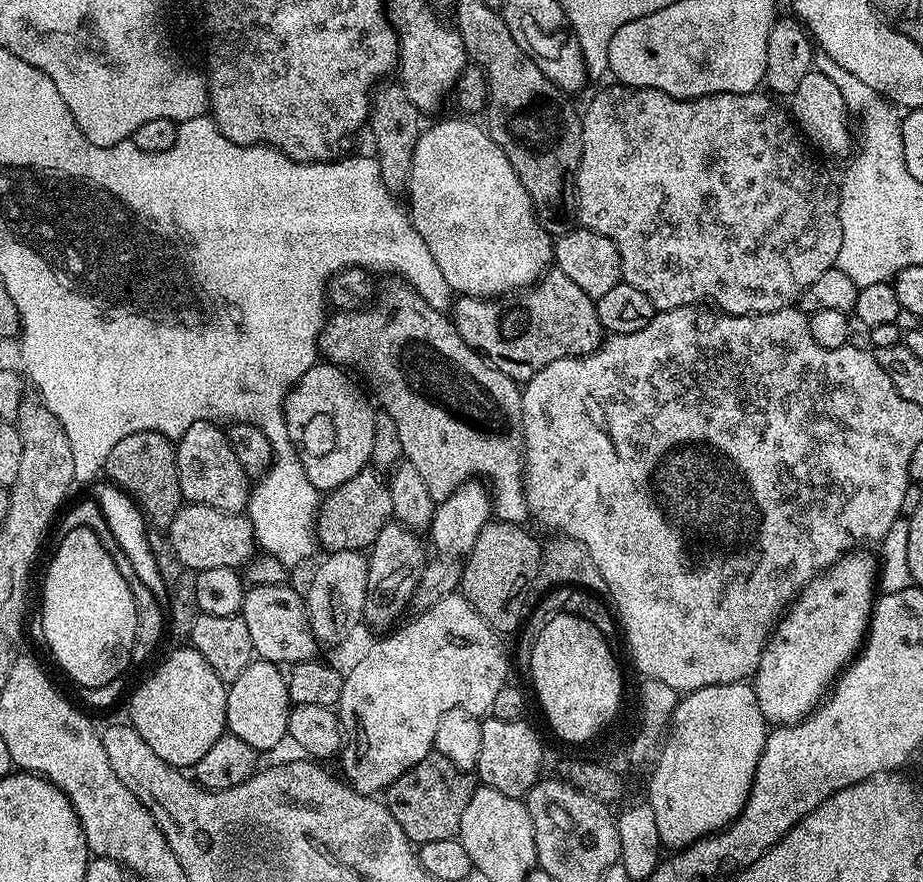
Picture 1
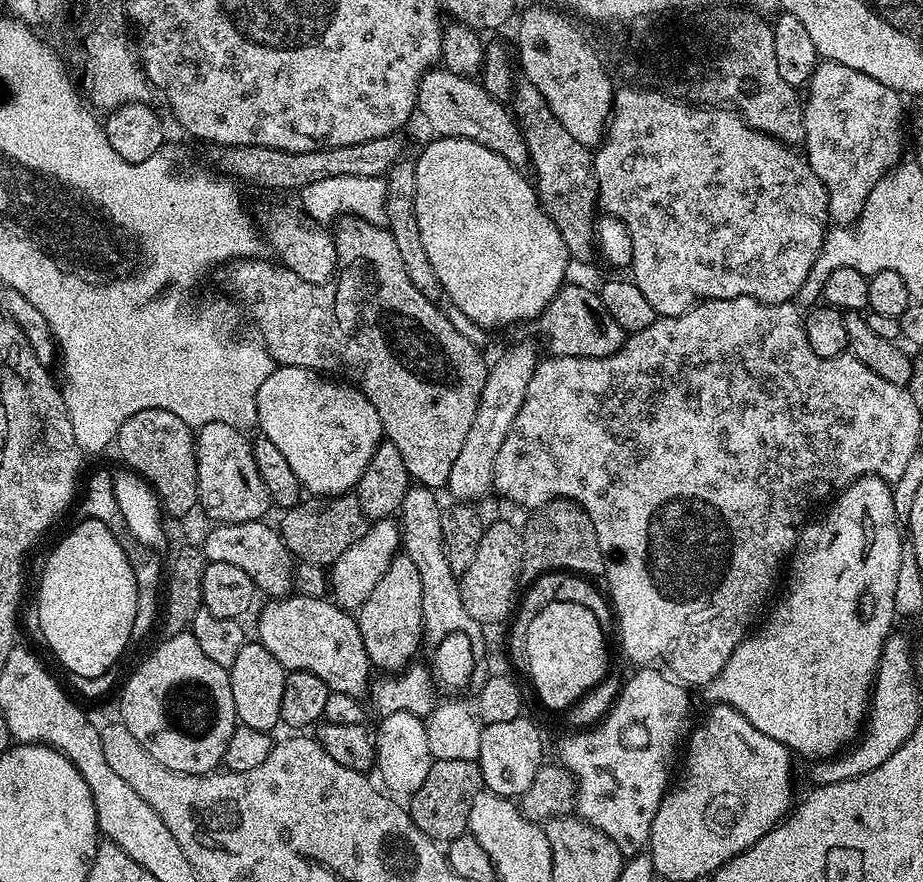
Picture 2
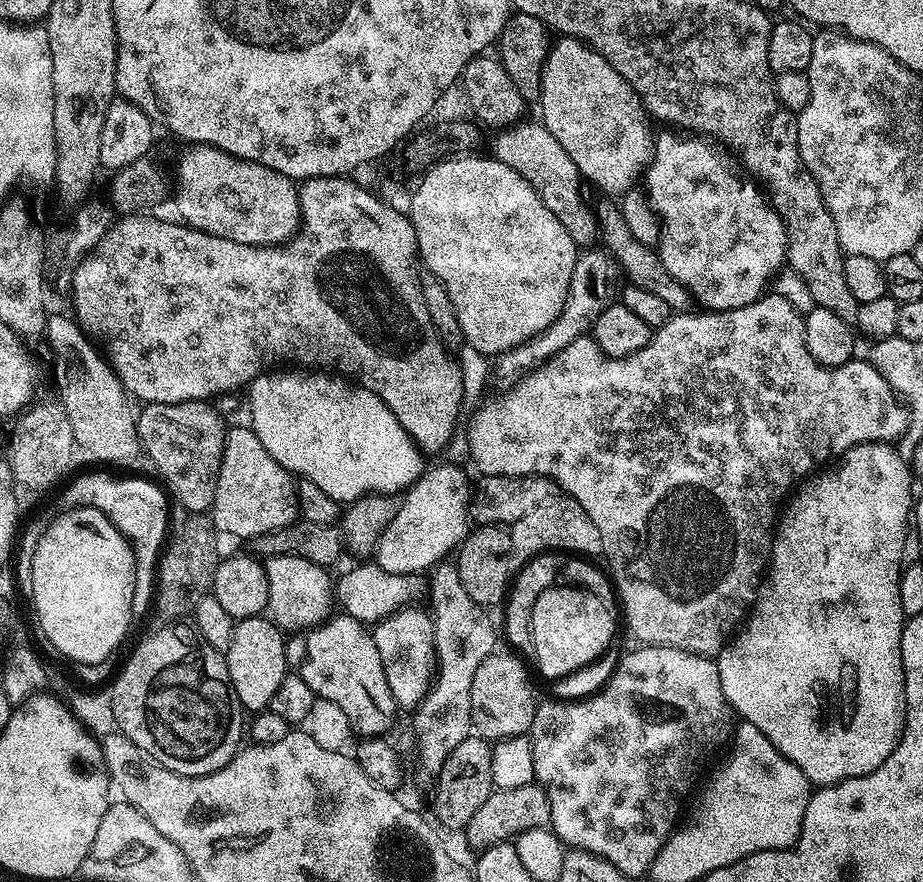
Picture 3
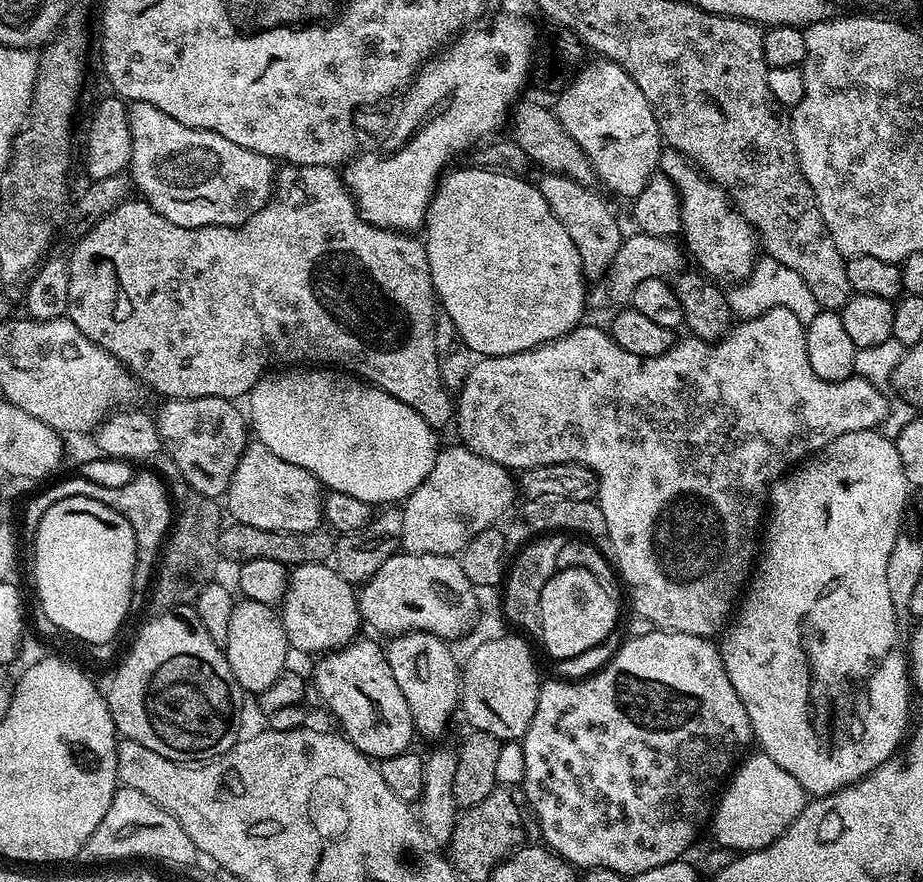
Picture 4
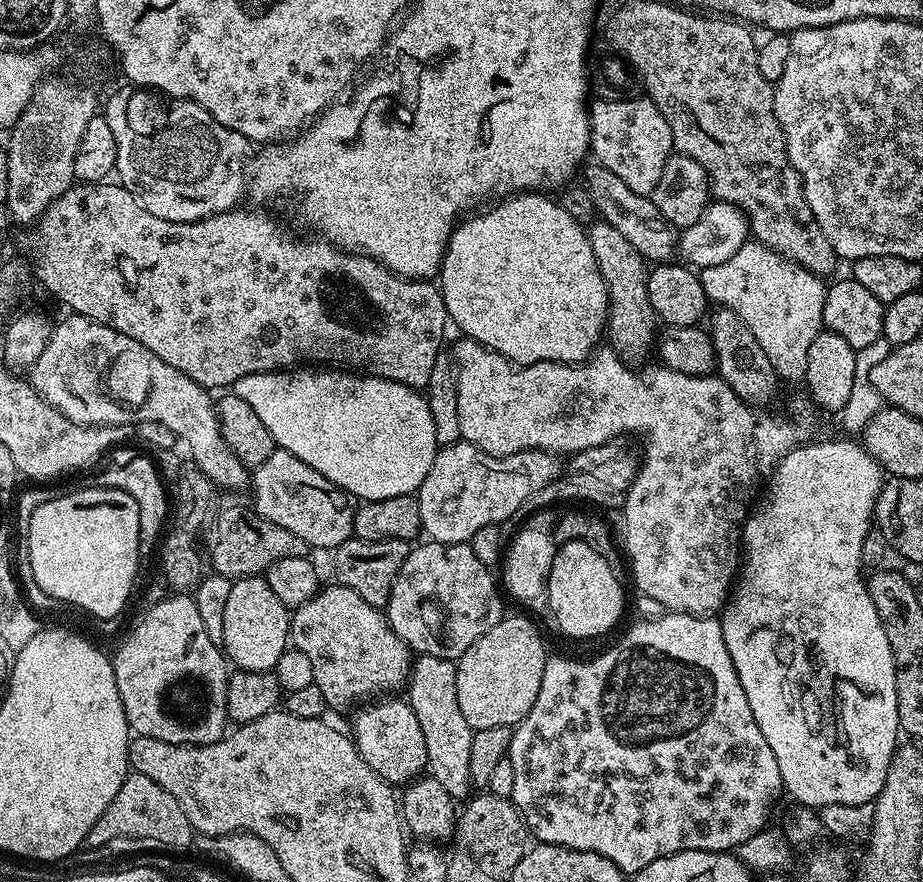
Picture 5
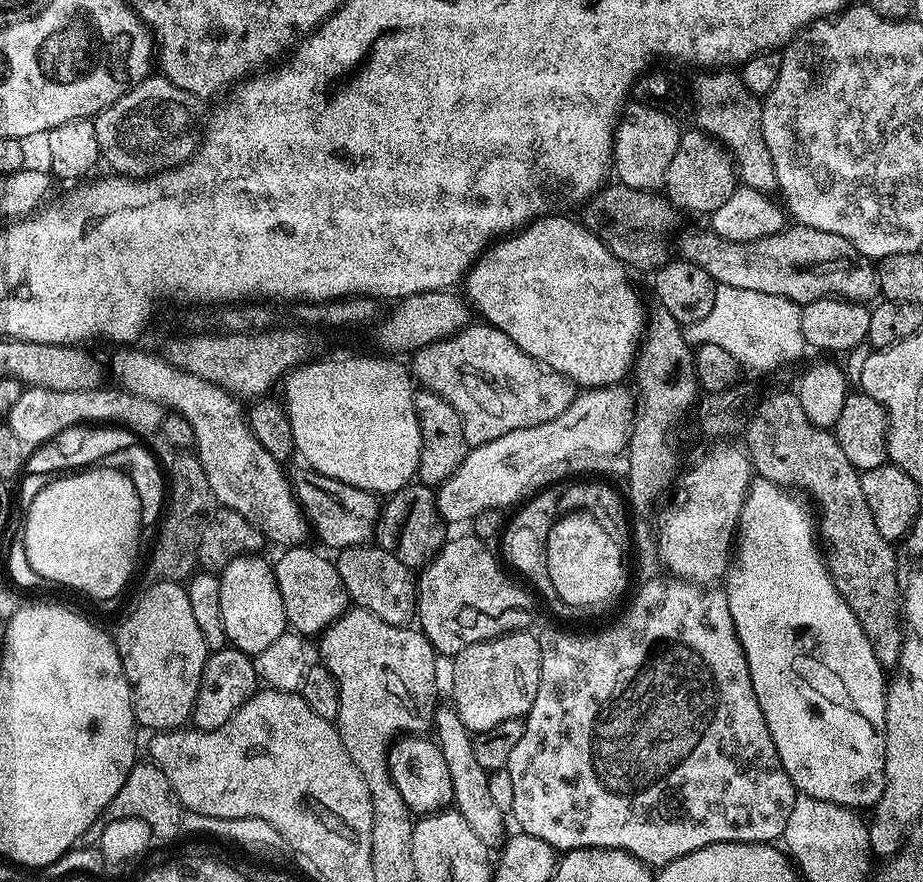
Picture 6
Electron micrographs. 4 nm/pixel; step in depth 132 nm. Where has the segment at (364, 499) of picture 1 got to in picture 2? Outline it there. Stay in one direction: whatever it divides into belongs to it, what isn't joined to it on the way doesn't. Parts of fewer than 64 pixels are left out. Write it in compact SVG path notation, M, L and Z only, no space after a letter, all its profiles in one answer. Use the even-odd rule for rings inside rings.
M355 494L304 498L293 508L283 509L281 516L284 517L281 518L280 524L278 523L278 531L280 537L284 539L284 545L288 547L293 557L306 564L321 566L331 566L338 558L342 558L342 554L346 554L346 550L350 550L350 546L354 546L354 542L358 542L358 538L362 538L362 534L368 529L370 523Z

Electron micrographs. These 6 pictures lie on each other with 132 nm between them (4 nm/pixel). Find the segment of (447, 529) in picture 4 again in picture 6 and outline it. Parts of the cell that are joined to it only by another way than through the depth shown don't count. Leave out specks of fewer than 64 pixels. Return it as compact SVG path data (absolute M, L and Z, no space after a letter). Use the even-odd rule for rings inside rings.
M624 386L581 391L558 418L502 434L502 438L494 438L494 442L469 447L458 470L435 489L436 508L441 518L449 525L460 524L463 520L464 523L472 521L486 510L508 510L519 505L516 496L528 488L528 480L532 480L540 468L564 460L568 452L580 452L580 448L588 448L588 452L616 452L616 448L622 448L620 444L627 448L634 419L634 396L629 389L628 392Z

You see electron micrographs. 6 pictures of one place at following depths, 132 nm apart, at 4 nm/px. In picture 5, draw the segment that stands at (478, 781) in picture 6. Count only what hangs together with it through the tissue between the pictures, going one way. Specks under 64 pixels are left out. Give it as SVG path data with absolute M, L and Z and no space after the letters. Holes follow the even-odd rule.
M427 654L417 655L412 661L410 679L406 685L406 699L408 705L414 710L414 715L418 717L418 726L422 726L422 735L426 738L427 775L434 777L446 789L446 794L452 796L453 801L467 801L474 792L470 774L470 742L474 730L470 726L470 722L466 722L466 718L462 718L462 709L458 706L455 663L447 658L438 658Z

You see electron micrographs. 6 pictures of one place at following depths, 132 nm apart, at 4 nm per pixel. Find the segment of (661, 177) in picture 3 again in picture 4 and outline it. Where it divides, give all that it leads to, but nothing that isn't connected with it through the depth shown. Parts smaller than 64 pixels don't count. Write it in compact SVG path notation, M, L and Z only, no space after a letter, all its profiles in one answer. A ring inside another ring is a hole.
M661 151L659 171L674 182L680 195L682 244L691 262L696 263L693 265L716 282L724 282L727 276L740 278L751 272L758 259L756 230L732 205L728 195L680 152Z

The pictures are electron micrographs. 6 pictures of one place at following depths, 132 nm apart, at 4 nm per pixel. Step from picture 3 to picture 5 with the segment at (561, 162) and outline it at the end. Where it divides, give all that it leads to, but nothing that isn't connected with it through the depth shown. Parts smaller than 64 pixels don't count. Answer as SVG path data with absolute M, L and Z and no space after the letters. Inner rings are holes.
M597 219L591 227L587 229L590 250L594 250L600 276L608 286L607 339L613 340L609 341L614 345L621 360L640 360L644 352L653 351L658 339L656 311L654 306L650 306L648 293L649 261L645 260L642 254L638 254L638 250L630 246L628 239L605 220Z

